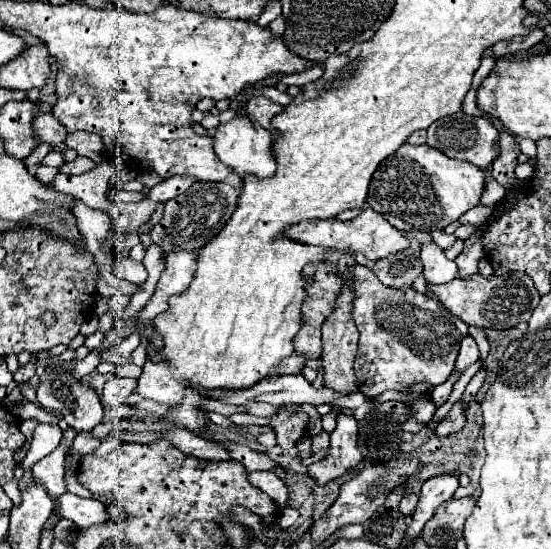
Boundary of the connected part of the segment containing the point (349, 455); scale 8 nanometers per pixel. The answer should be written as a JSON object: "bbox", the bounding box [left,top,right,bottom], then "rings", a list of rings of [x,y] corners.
{"bbox":[309,413,361,483],"rings":[[[339,413],[337,427],[331,433],[331,449],[323,461],[309,465],[309,475],[317,483],[327,483],[341,477],[347,469],[353,469],[361,463],[361,453],[357,449],[357,421],[351,415]]]}

